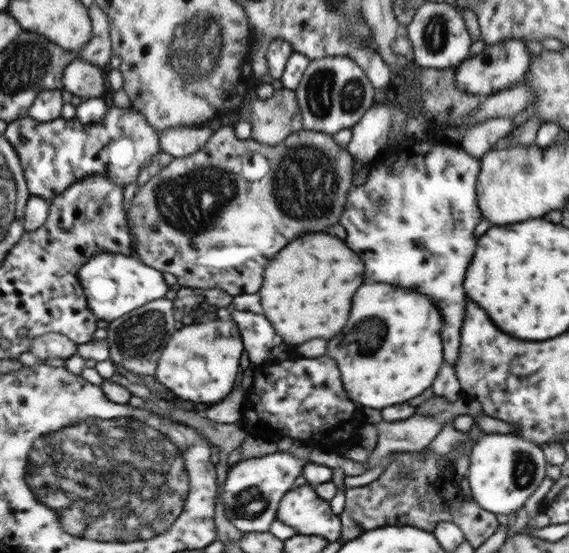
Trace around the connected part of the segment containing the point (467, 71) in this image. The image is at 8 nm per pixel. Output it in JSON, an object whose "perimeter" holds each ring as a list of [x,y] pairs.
{"perimeter":[[[500,40],[497,44],[486,46],[480,53],[470,57],[470,60],[455,70],[456,86],[458,89],[465,90],[466,93],[487,97],[508,86],[521,83],[524,74],[528,73],[528,69],[530,69],[531,57],[532,54],[526,49],[524,41]]]}

